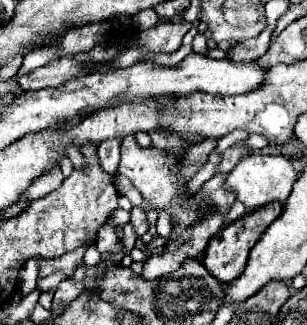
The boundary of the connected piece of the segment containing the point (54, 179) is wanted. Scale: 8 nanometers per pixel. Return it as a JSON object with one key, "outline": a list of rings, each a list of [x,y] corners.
{"outline":[[[55,165],[50,173],[42,175],[40,179],[36,179],[36,181],[28,187],[28,191],[22,195],[22,199],[38,199],[38,197],[44,197],[44,195],[52,193],[54,189],[58,189],[58,187],[62,185],[64,178],[59,165]]]}

